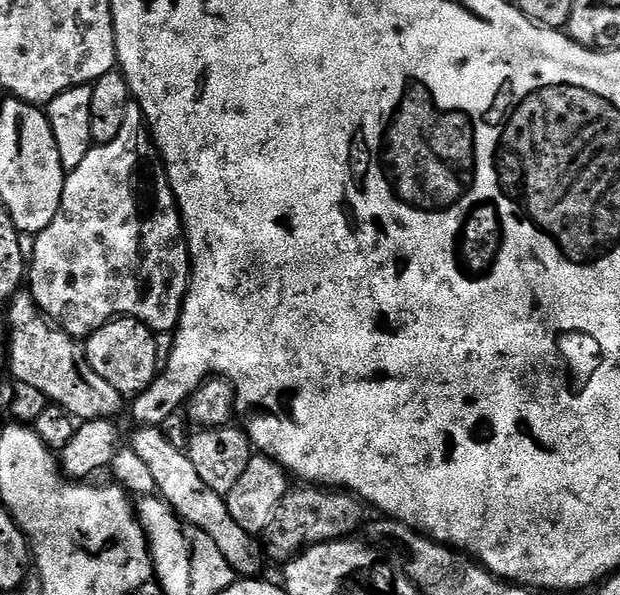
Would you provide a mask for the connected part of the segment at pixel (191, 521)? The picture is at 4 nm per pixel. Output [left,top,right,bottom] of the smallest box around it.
[129,425,265,579]

